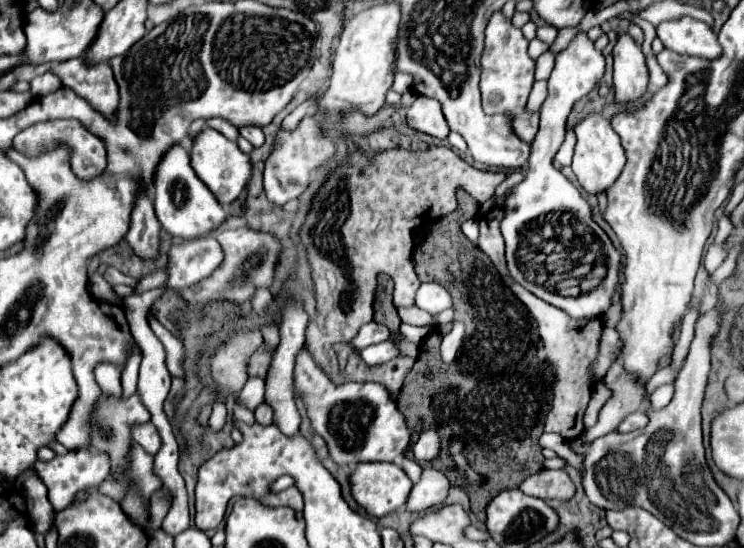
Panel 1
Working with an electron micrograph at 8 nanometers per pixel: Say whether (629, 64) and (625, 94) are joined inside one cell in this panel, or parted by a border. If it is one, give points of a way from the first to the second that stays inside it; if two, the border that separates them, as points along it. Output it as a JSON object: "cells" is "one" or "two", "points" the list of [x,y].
{"cells":"one","points":[[623,79]]}

